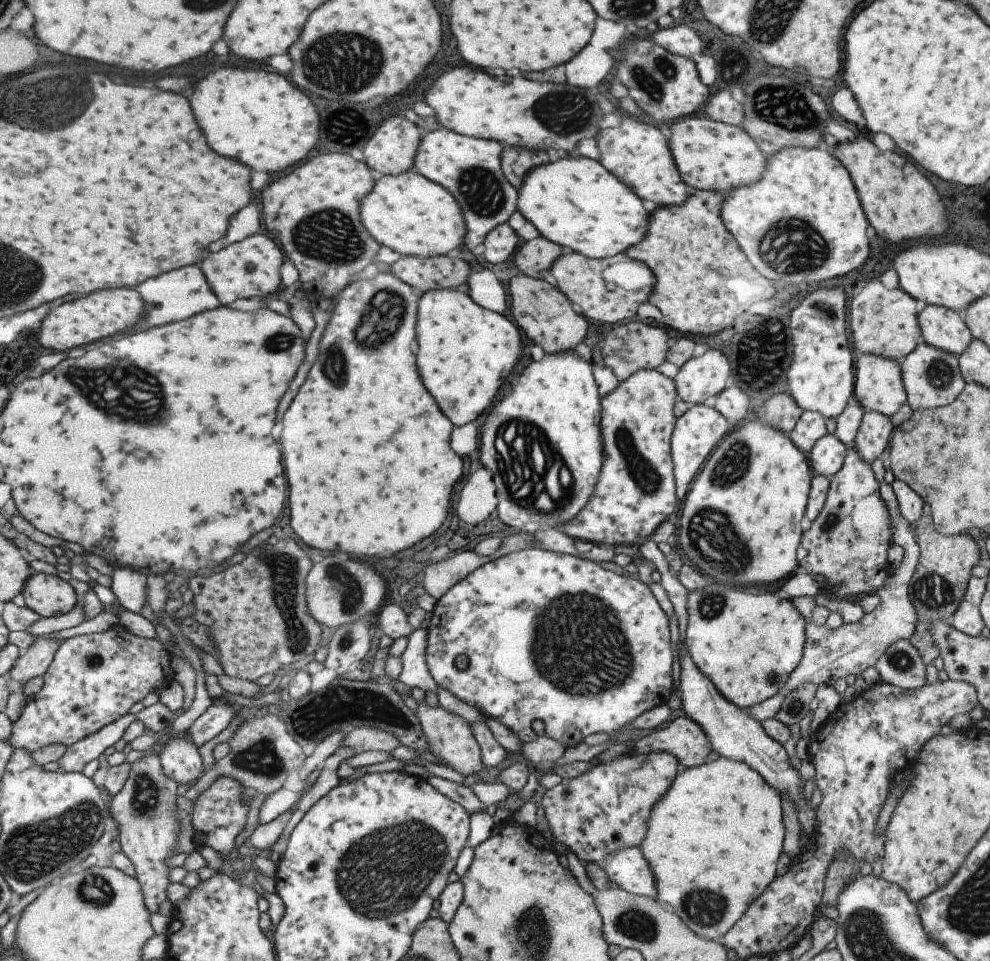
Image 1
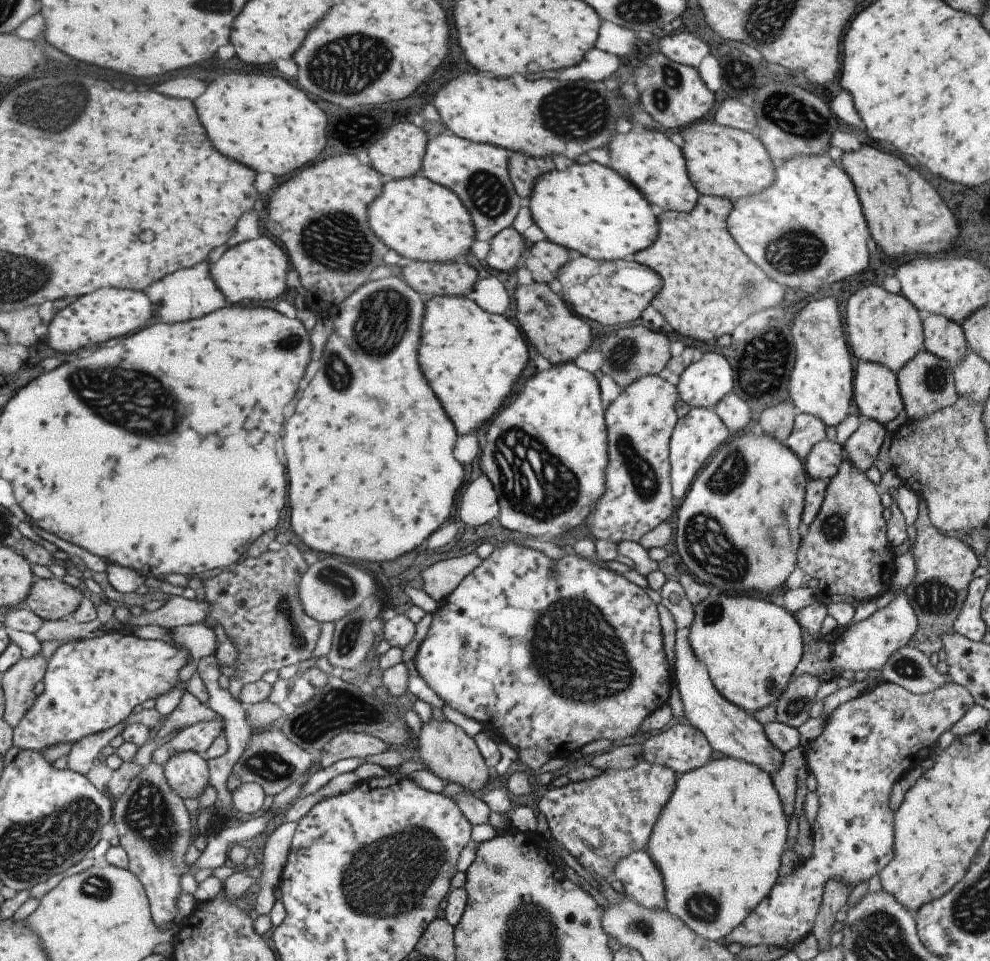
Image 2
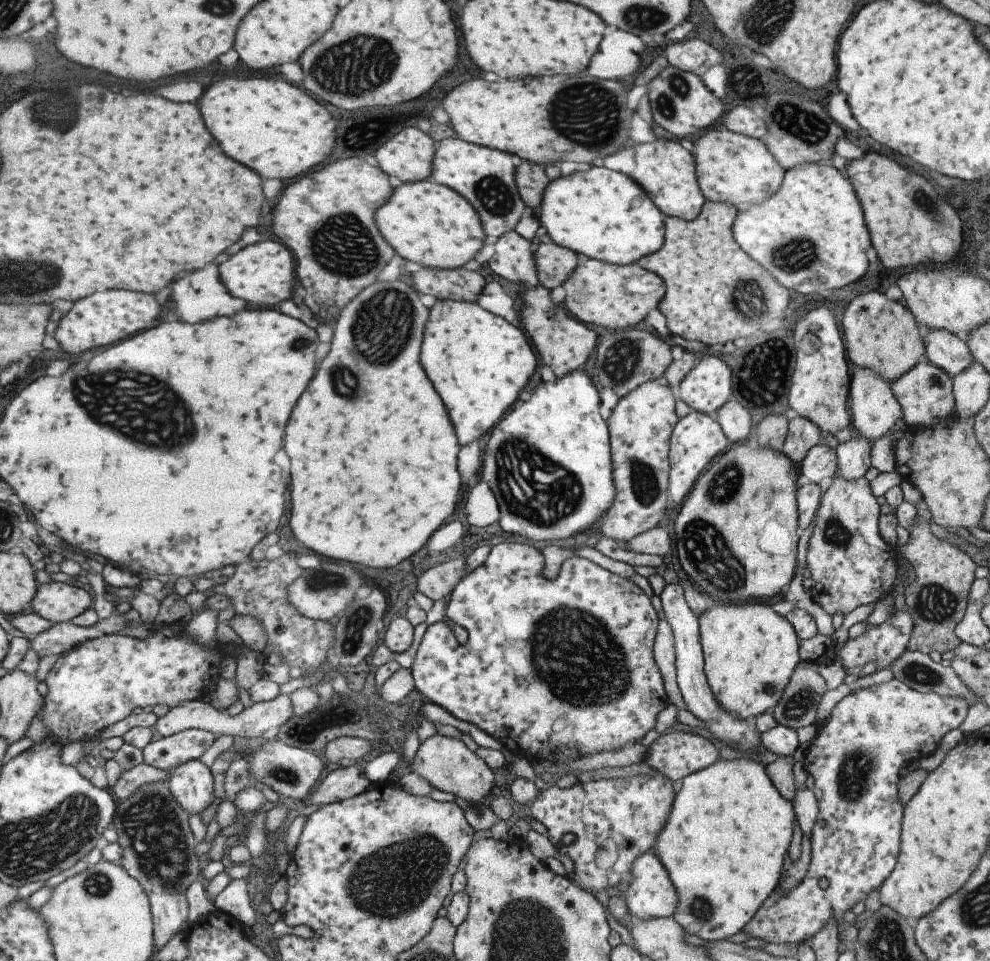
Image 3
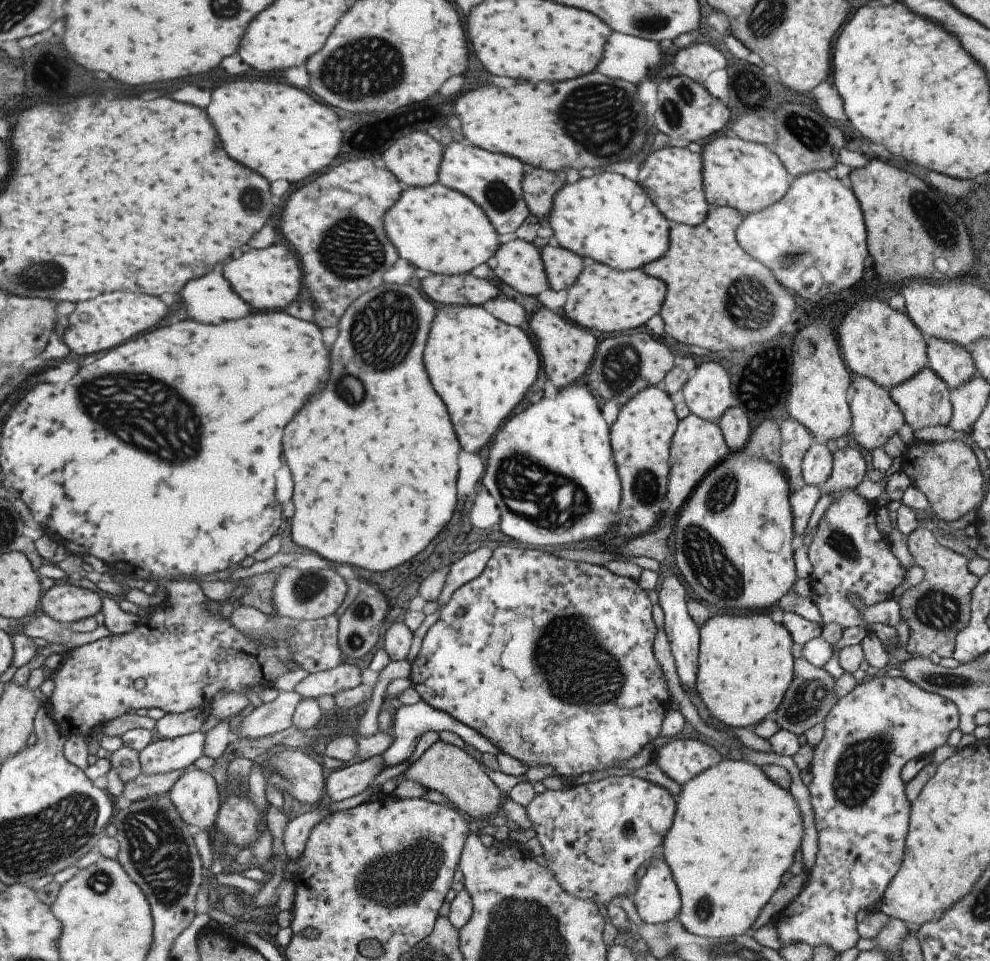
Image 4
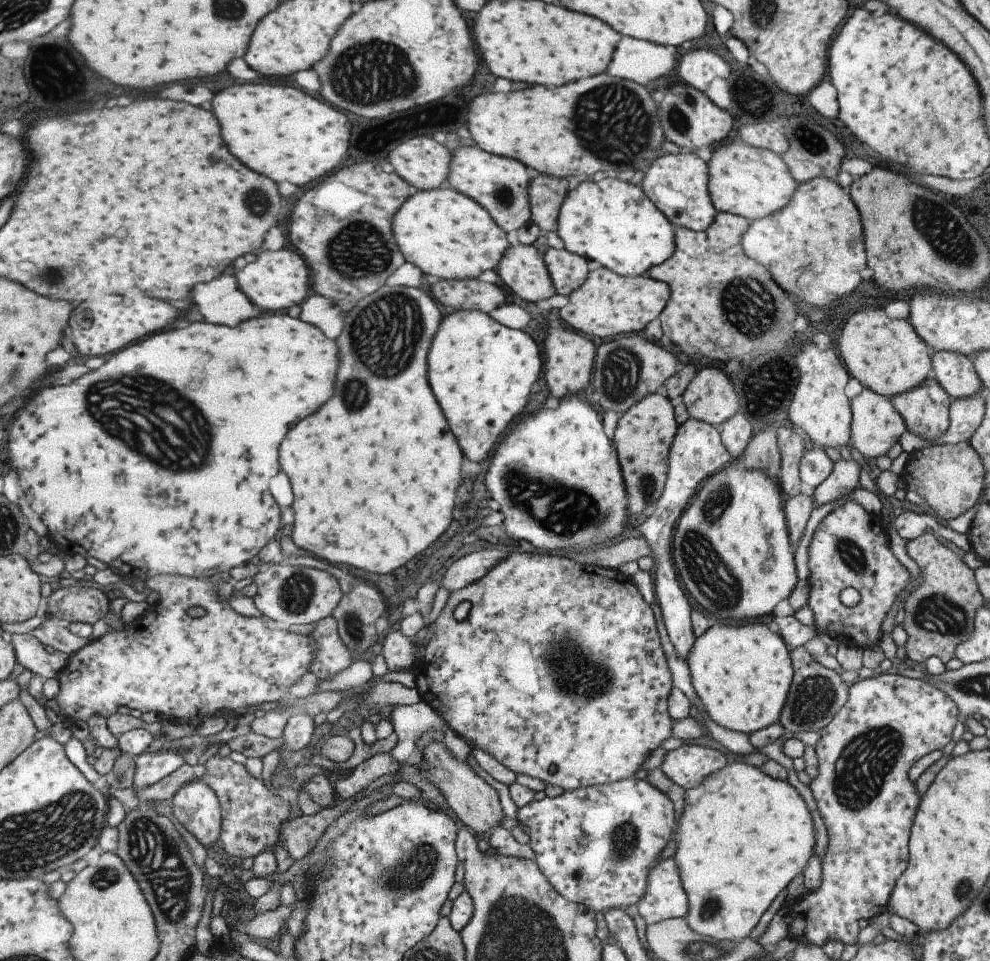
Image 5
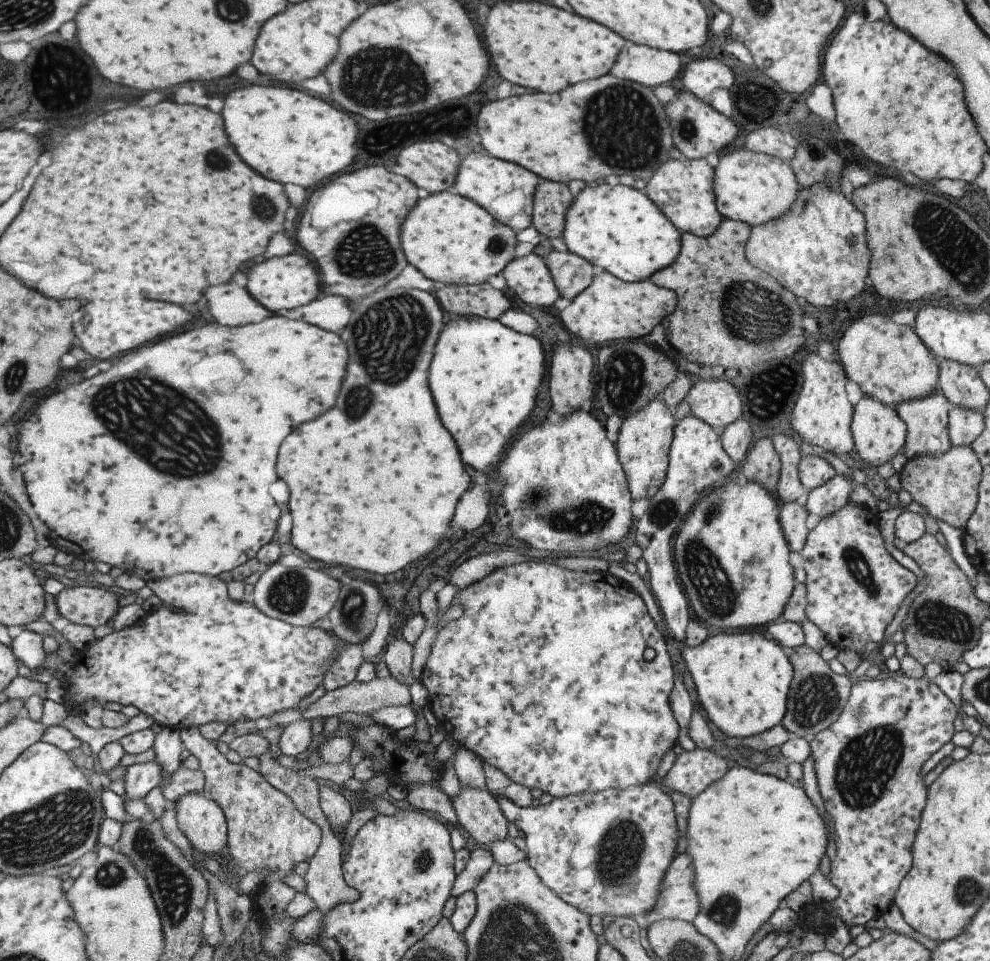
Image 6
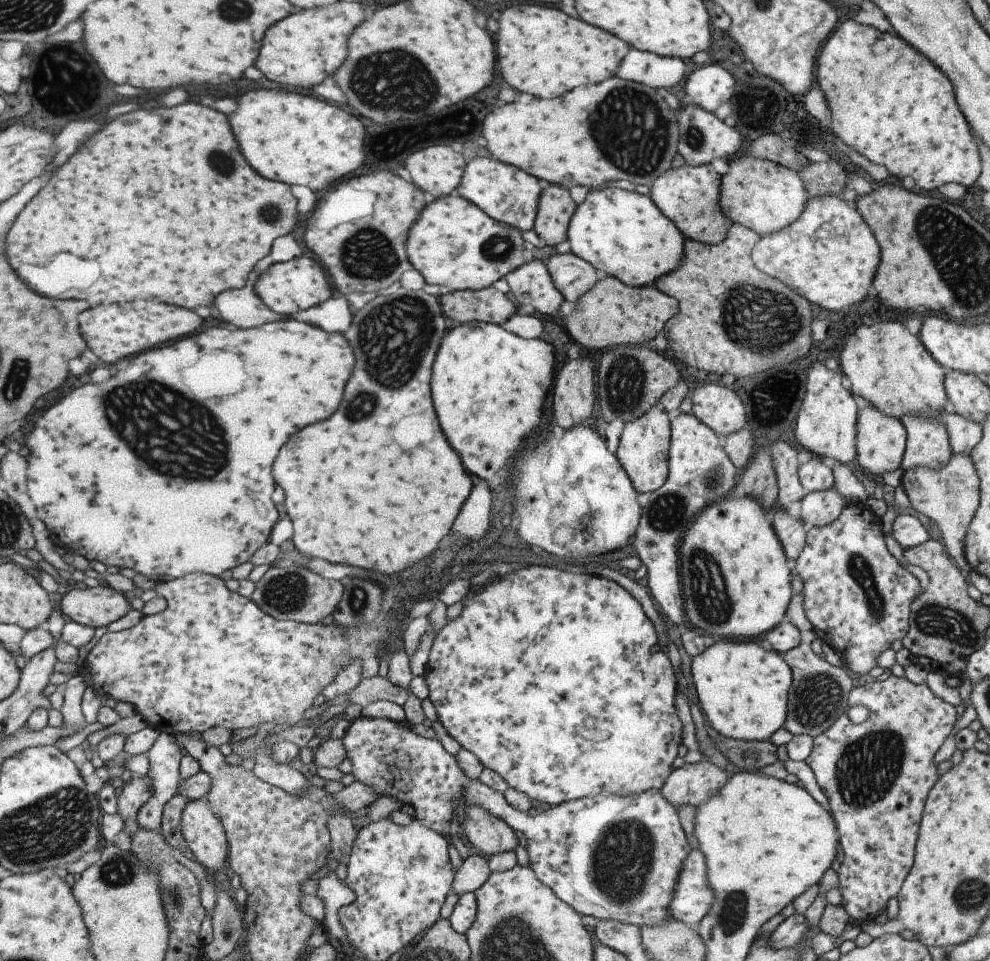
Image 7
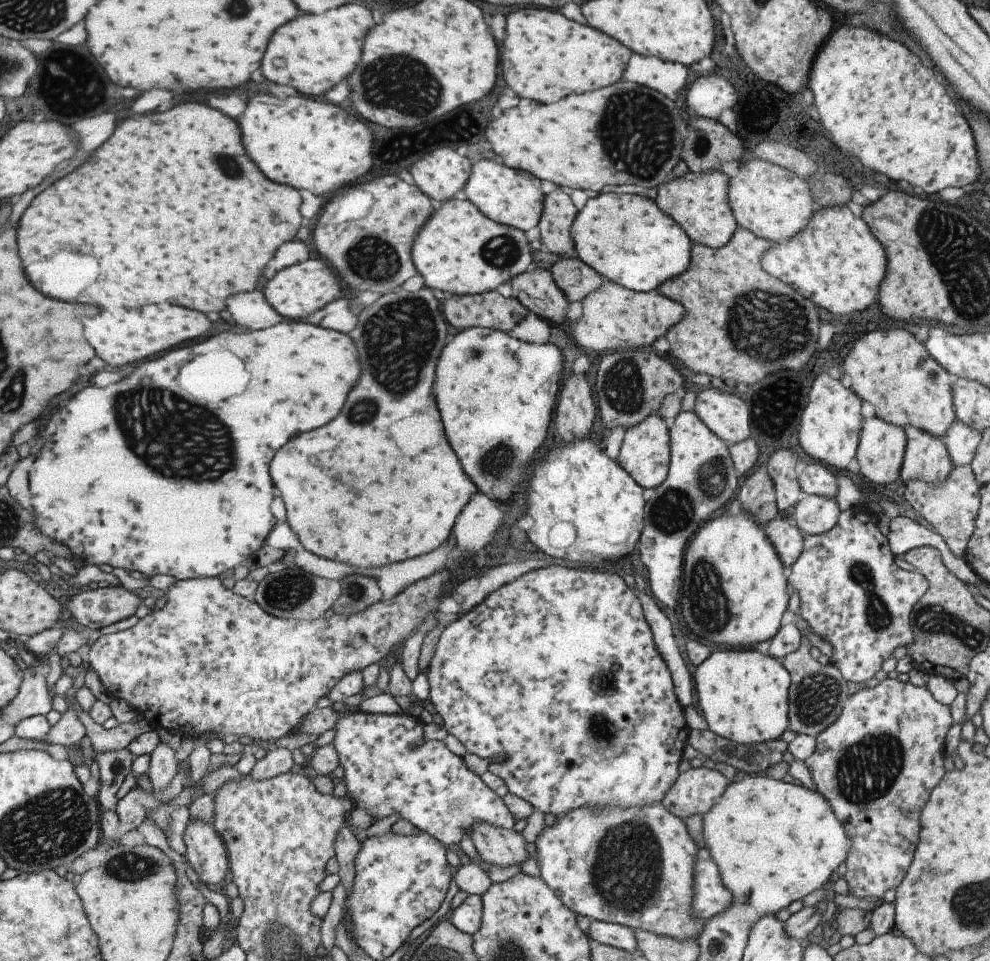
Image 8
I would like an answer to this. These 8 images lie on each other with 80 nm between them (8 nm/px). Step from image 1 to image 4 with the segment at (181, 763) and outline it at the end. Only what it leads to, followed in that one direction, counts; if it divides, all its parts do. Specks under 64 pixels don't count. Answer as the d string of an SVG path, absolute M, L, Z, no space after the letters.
M191 765L184 769L184 774L176 780L176 783L171 787L167 795L179 816L185 822L193 825L197 830L204 830L208 833L209 837L210 831L216 831L214 822L218 813L218 807L220 806L219 795L217 795L217 787L209 771L197 769Z

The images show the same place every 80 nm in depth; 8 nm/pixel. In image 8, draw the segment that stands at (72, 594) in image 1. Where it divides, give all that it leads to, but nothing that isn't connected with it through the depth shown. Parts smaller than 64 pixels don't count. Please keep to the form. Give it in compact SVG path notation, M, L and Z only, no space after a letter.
M124 586L92 587L69 598L66 607L79 625L90 630L103 628L135 616L141 598Z

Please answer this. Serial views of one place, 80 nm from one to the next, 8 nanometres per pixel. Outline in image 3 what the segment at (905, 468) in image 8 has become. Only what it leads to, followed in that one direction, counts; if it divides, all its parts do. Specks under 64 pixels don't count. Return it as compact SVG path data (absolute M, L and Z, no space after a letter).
M925 358L919 359L913 368L891 382L890 387L901 407L901 418L909 428L935 426L954 412L952 380Z

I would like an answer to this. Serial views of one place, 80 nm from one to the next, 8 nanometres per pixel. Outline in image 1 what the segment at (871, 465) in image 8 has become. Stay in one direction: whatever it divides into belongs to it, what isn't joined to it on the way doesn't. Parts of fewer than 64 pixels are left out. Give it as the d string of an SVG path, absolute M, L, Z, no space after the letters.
M862 354L855 360L855 376L853 384L853 395L855 399L865 408L865 411L879 412L883 416L893 416L903 404L906 404L905 390L901 381L901 370L899 361L891 358L883 358L875 354Z

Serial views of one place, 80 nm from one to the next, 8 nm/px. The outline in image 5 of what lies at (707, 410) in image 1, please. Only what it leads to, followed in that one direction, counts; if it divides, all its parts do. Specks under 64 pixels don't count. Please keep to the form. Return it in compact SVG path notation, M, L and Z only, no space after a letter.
M689 417L685 422L678 424L673 440L671 441L668 452L668 469L666 472L666 479L664 487L662 488L659 498L652 504L652 514L647 518L641 519L638 524L638 530L641 537L644 538L645 544L648 544L650 550L650 557L652 558L652 566L655 567L653 572L652 590L654 594L654 601L661 611L663 626L665 627L668 638L673 645L674 652L682 659L690 652L695 638L692 633L690 625L689 602L677 582L677 576L673 572L672 558L670 557L670 547L672 541L672 532L678 522L678 518L682 512L687 508L690 500L695 495L699 486L707 478L717 474L721 469L725 468L732 461L730 454L725 450L723 443L720 441L720 434L717 427L707 424L706 422Z

